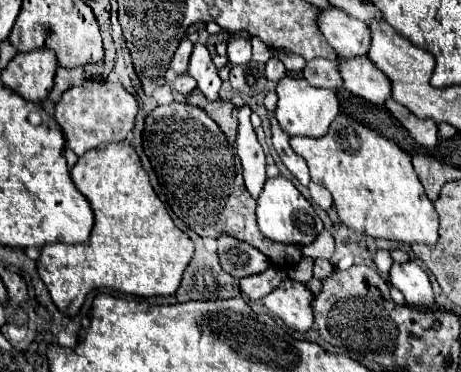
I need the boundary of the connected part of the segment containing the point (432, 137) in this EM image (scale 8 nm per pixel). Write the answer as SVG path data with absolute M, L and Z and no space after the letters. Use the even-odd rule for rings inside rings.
M388 99L386 107L402 123L402 127L406 127L410 131L412 139L418 145L422 145L426 149L432 149L436 145L436 141L438 141L438 125L432 119L418 119L414 113L410 113L406 107L402 107L394 99Z

